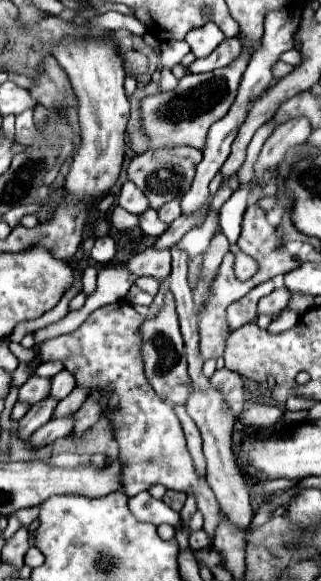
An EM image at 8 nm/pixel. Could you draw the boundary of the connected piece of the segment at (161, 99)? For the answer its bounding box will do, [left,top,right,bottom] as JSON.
[141,45,253,149]

